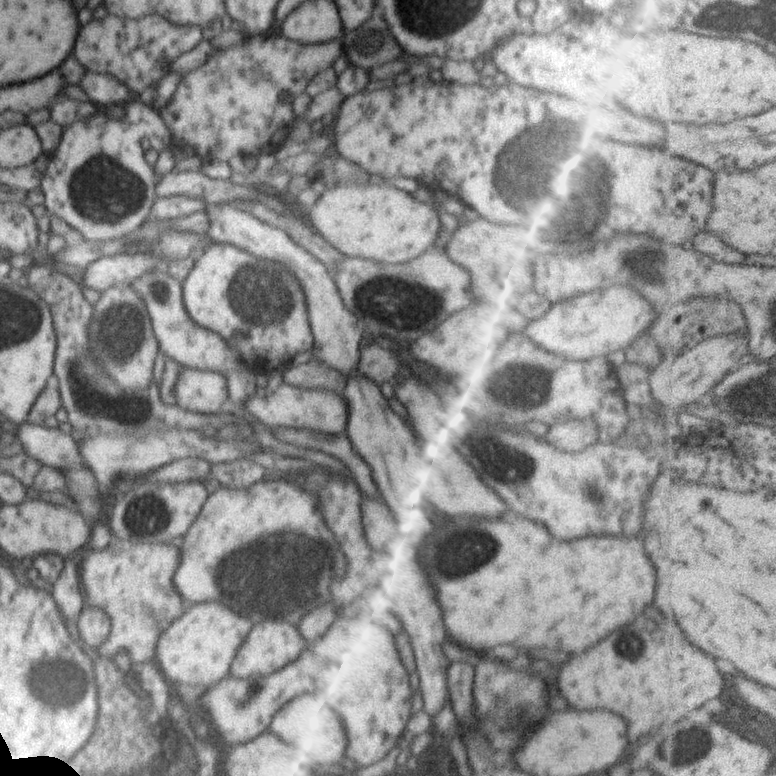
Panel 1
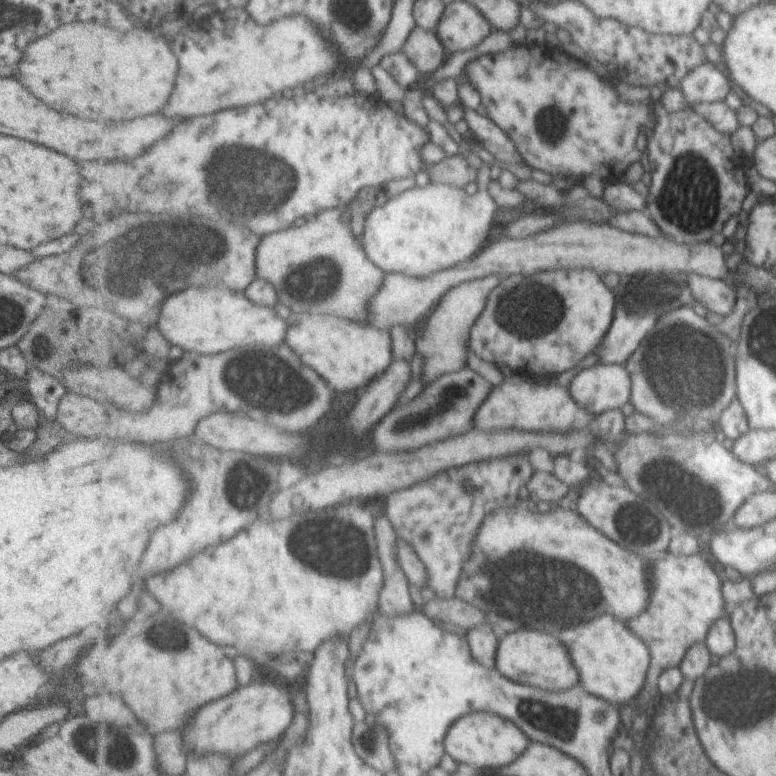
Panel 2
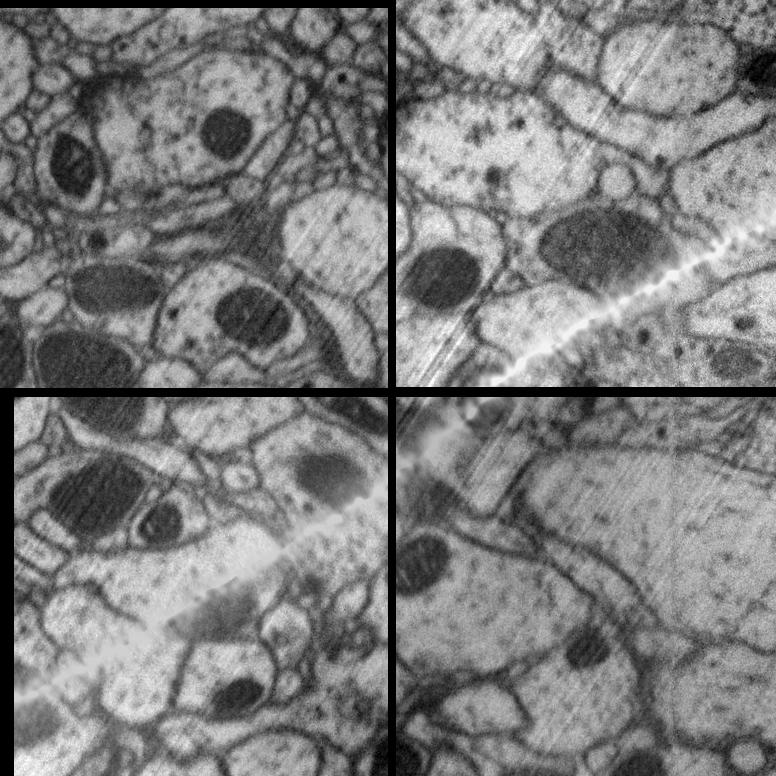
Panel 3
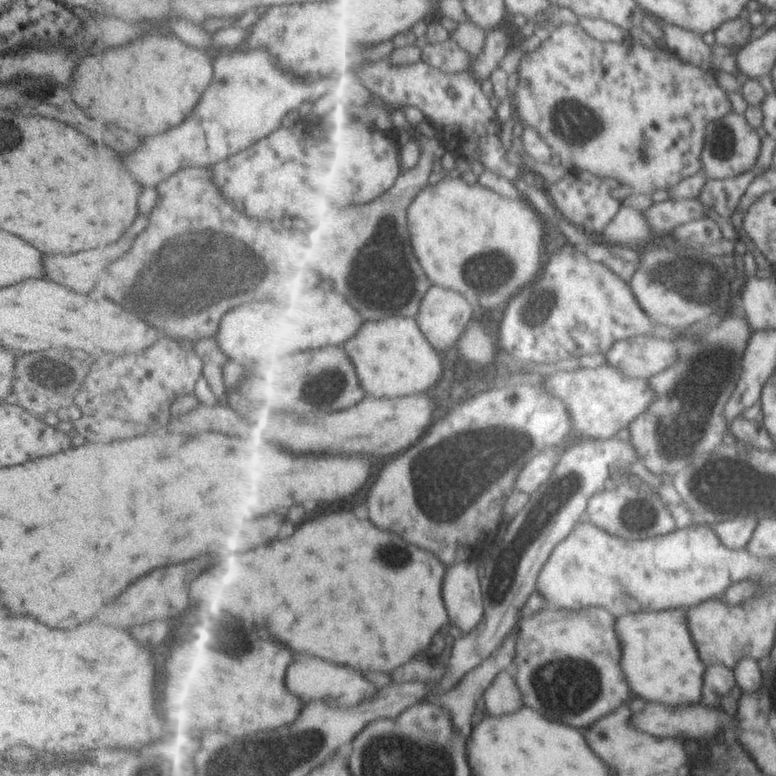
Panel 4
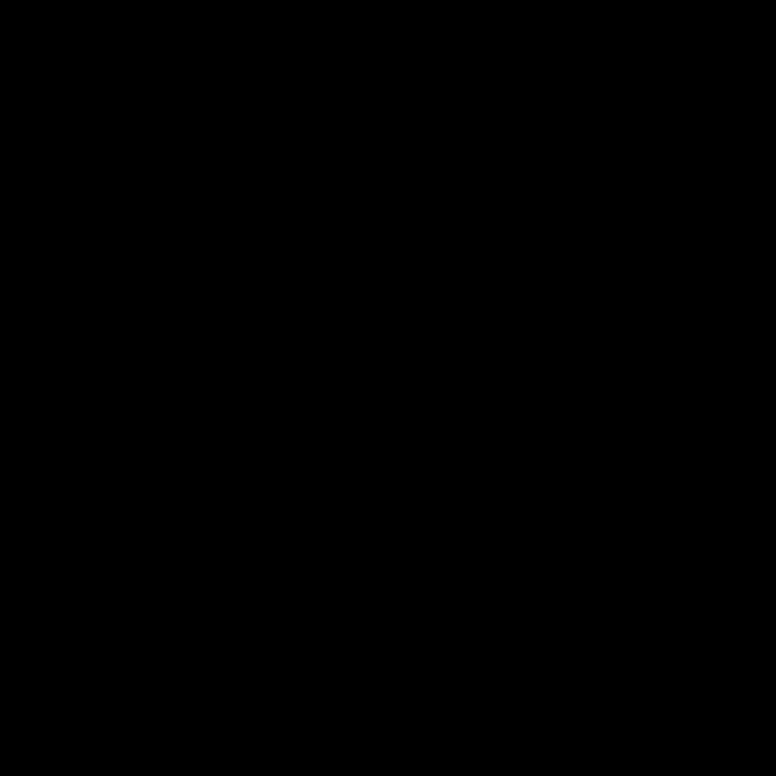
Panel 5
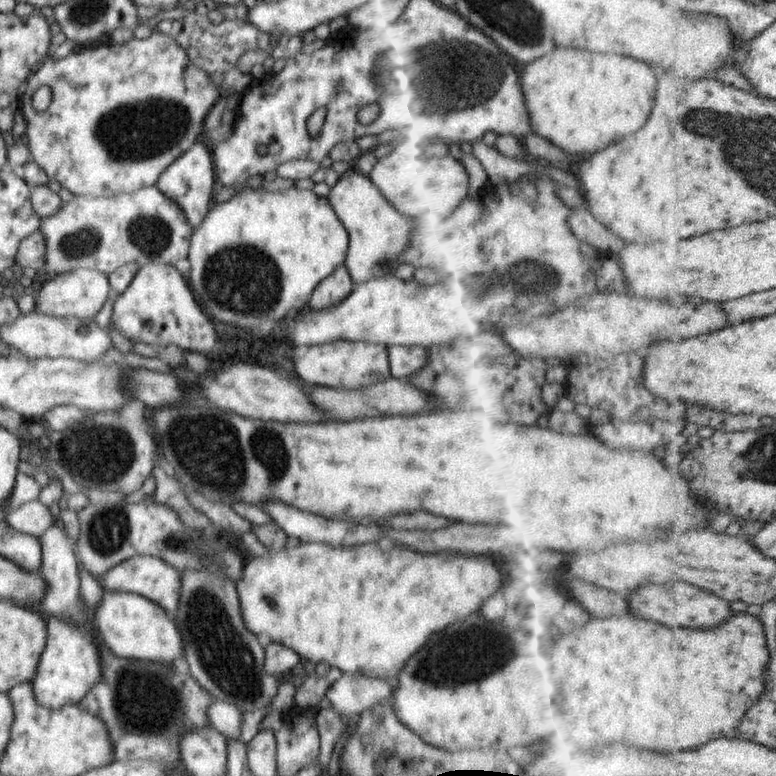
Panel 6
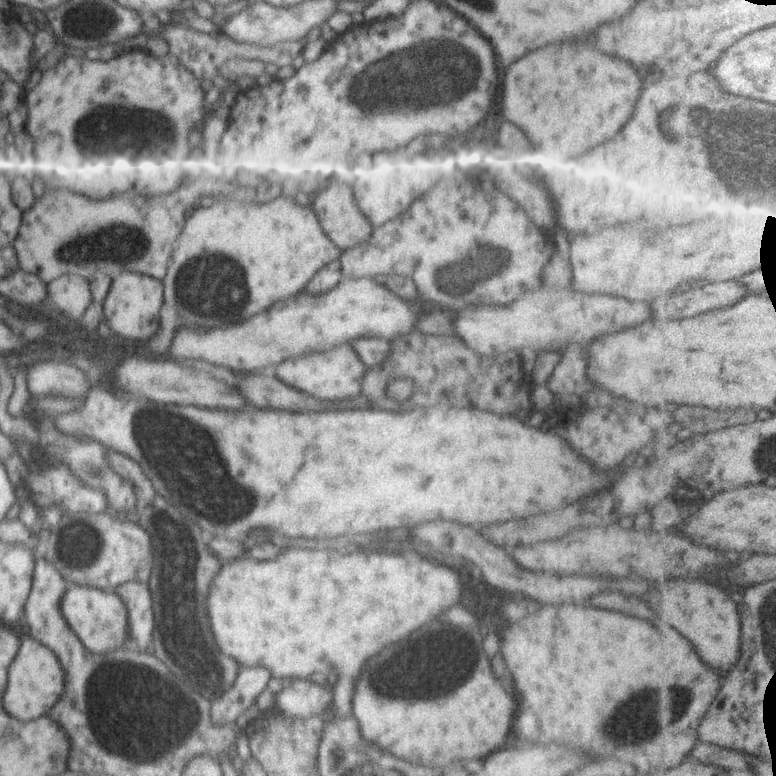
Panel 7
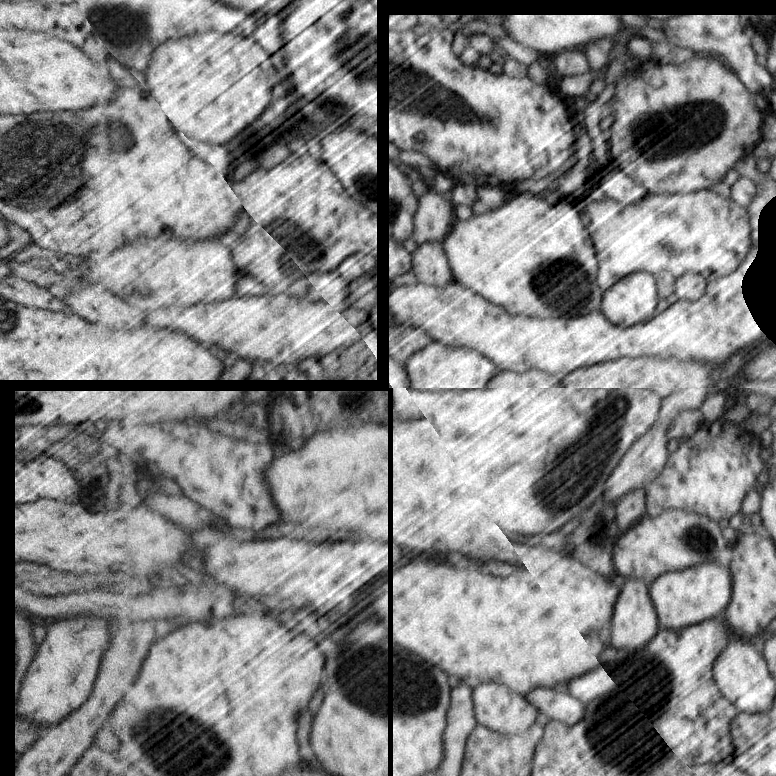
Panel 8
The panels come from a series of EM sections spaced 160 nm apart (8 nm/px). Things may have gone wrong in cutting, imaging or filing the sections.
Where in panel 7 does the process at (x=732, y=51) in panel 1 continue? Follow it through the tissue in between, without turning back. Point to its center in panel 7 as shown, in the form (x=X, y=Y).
(x=565, y=97)

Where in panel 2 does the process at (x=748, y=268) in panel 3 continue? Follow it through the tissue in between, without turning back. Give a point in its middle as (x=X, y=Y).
(x=6, y=261)

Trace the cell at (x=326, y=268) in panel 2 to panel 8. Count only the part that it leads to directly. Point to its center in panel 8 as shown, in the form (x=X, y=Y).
(x=435, y=219)

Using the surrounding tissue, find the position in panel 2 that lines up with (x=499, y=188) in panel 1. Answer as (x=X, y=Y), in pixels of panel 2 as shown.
(x=281, y=197)

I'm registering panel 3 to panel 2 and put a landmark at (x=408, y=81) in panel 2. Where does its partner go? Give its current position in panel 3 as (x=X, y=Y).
(x=375, y=83)

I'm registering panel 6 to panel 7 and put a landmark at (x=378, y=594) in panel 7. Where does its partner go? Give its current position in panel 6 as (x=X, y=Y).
(x=387, y=587)

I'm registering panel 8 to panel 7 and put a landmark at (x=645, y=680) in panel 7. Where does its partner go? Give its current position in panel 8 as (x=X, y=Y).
(x=144, y=697)

